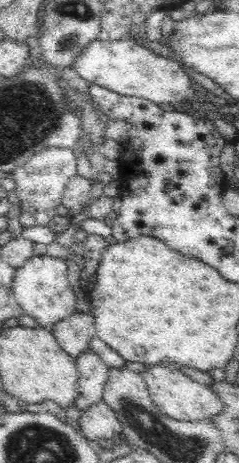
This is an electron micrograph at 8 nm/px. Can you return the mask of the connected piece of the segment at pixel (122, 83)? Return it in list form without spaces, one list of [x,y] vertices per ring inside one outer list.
[[[95,38],[79,52],[79,56],[75,56],[70,66],[88,85],[95,84],[121,96],[146,98],[155,104],[169,102],[171,105],[191,101],[191,98],[194,103],[199,98],[191,91],[191,78],[179,62],[157,55],[132,40],[107,42]]]

